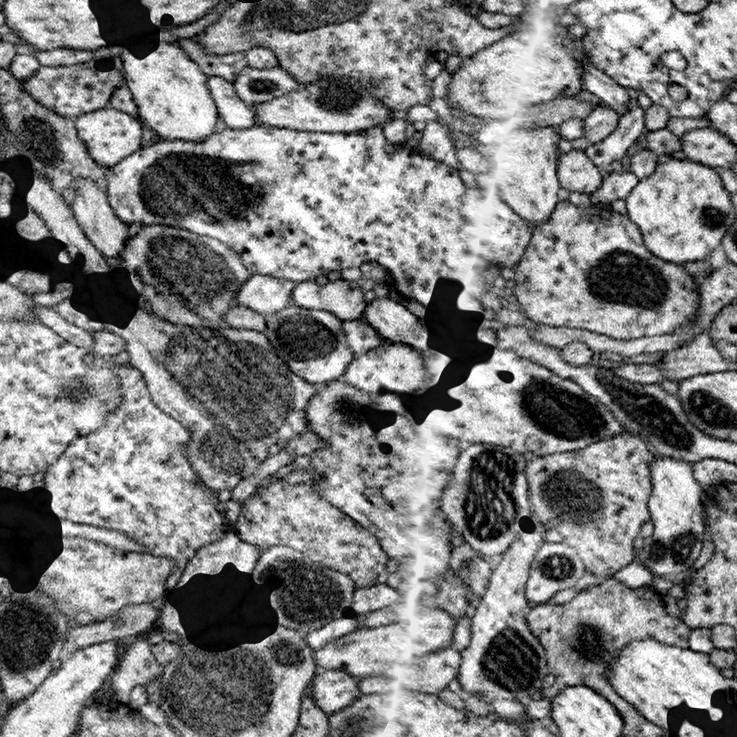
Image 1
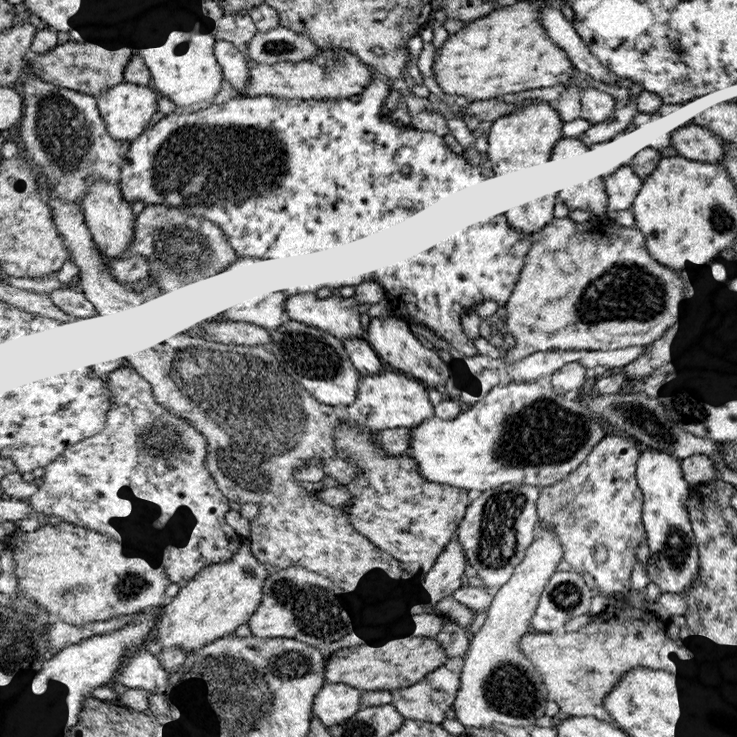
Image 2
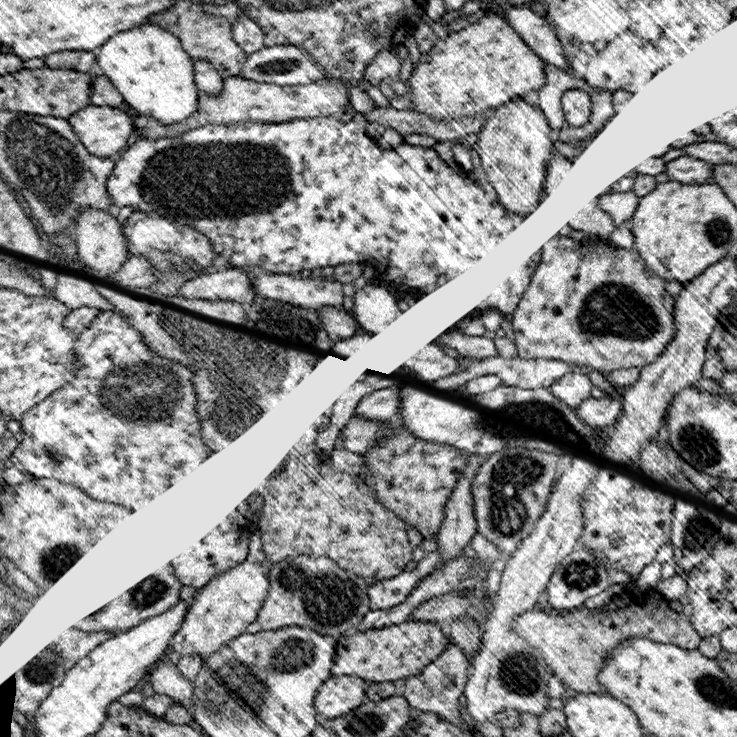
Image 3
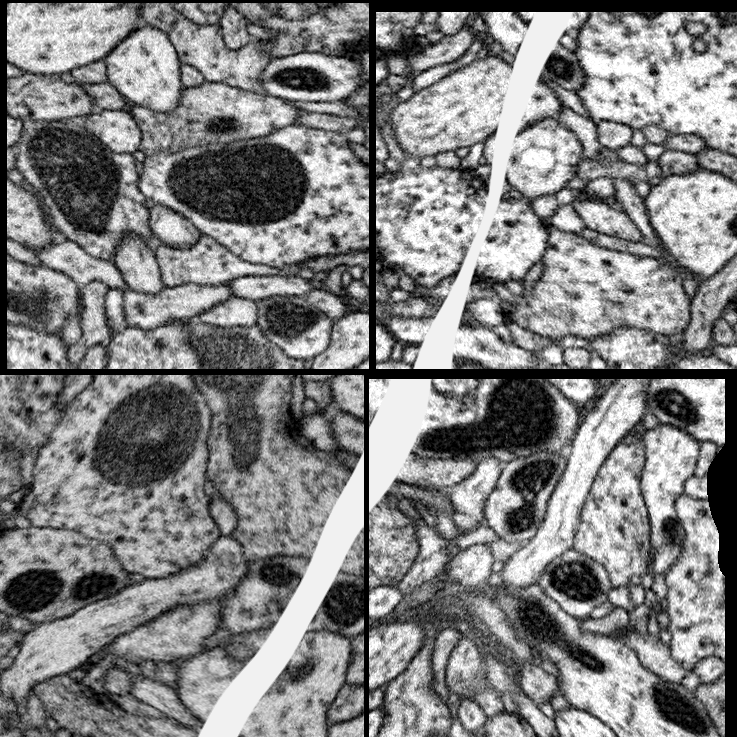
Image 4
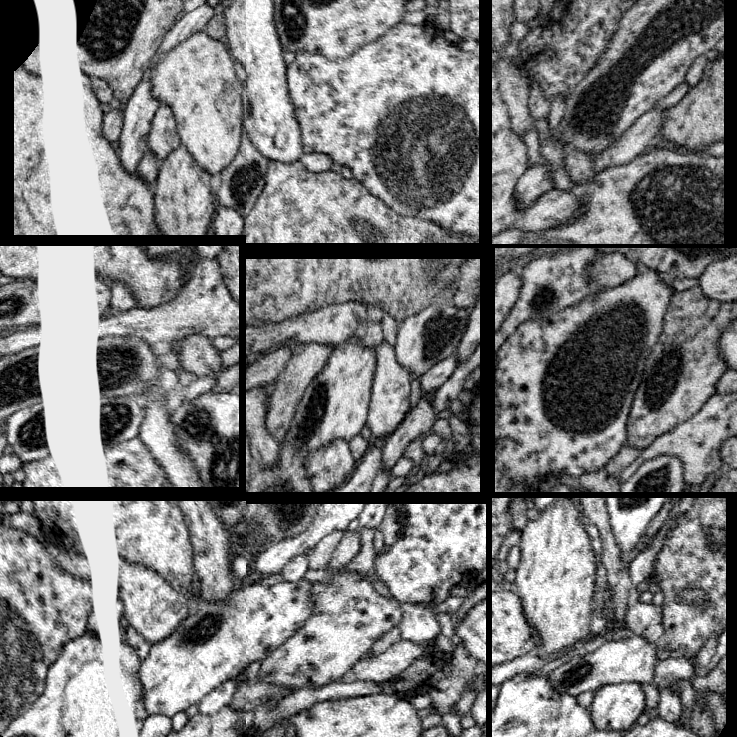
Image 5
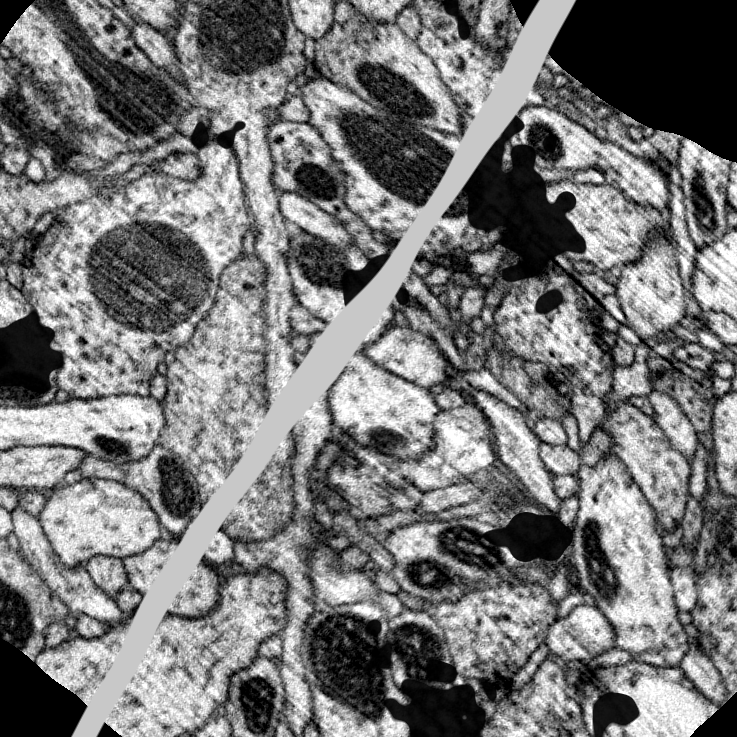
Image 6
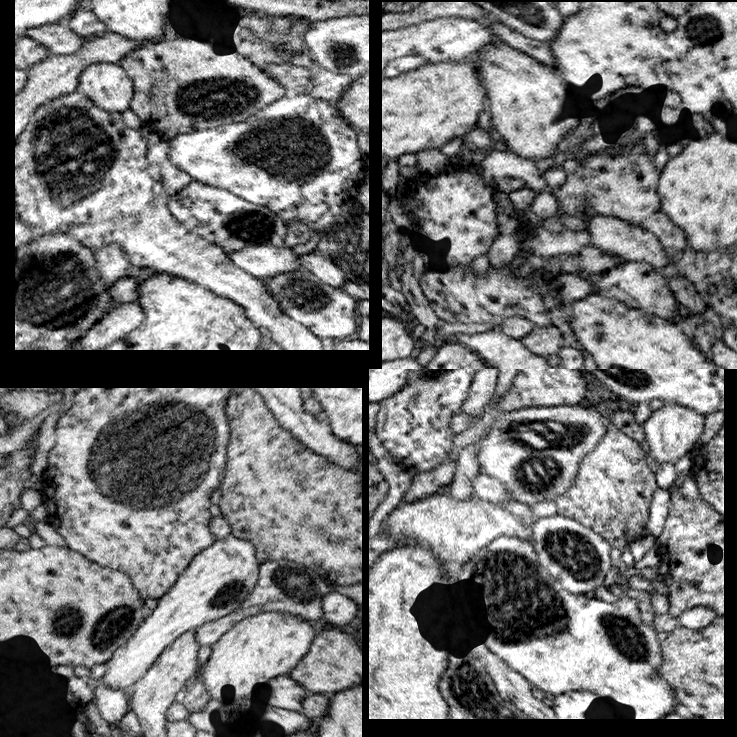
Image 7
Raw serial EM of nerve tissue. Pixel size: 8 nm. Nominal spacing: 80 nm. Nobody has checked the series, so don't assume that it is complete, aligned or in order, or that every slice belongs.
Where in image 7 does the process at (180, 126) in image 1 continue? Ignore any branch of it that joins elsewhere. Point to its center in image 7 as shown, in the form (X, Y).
(134, 2)

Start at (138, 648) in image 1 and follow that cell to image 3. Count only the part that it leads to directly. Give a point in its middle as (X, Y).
(167, 679)

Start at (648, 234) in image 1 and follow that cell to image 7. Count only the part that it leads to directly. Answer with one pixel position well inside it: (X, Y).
(724, 193)

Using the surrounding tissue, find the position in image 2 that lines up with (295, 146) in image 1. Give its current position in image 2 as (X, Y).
(294, 113)

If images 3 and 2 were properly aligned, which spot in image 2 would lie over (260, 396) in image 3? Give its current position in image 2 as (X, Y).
(279, 451)

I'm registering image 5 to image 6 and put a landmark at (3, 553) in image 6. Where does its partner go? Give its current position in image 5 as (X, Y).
(162, 14)

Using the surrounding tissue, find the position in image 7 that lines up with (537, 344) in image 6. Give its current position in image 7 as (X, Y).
(457, 256)

